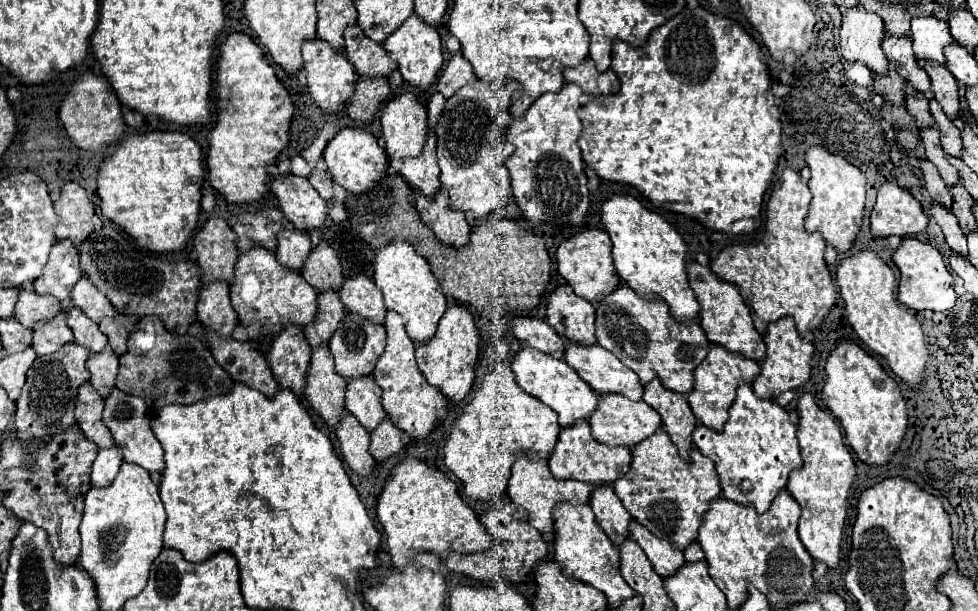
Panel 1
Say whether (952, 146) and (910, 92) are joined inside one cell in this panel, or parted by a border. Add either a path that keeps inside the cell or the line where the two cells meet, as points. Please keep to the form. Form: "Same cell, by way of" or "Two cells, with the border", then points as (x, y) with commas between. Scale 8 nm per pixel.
Two cells, with the border (929, 96), (929, 108), (931, 116), (934, 120), (934, 125)

